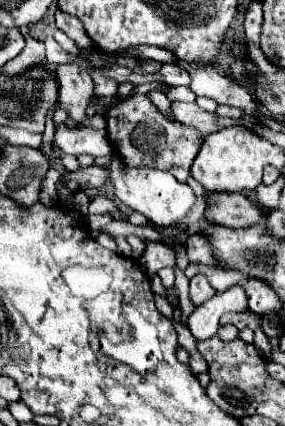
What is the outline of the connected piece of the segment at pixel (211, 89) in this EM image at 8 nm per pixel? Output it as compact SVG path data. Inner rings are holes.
M179 62L181 68L185 68L191 74L191 84L189 88L197 96L207 96L213 98L217 104L229 104L229 106L239 106L245 110L245 126L249 128L253 122L255 114L255 104L251 102L251 96L247 88L235 84L233 80L219 76L213 66L205 66L201 62Z

